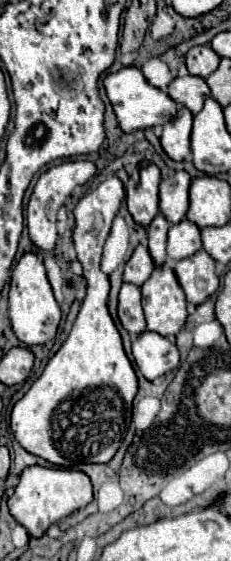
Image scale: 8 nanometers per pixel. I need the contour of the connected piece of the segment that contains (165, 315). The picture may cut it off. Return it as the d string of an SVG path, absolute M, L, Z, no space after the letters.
M170 264L156 266L152 276L140 286L148 330L174 336L186 322L186 296Z

